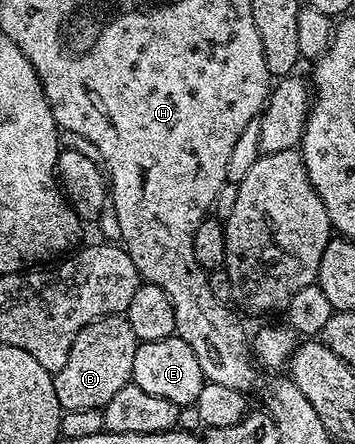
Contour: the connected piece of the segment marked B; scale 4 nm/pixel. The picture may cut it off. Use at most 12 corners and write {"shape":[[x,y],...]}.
{"shape":[[125,314],[80,329],[54,375],[62,410],[101,411],[131,382]]}

